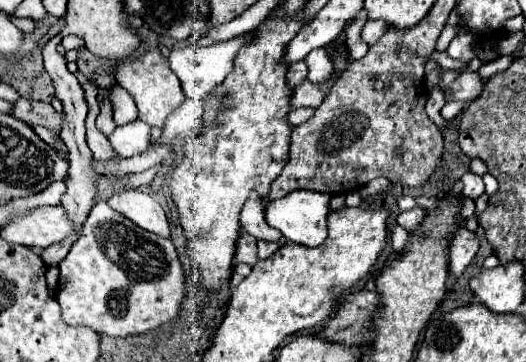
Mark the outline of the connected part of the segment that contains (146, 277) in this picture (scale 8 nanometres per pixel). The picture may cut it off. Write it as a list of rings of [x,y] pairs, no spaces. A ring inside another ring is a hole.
[[[97,202],[91,208],[81,228],[79,240],[73,244],[71,252],[63,258],[63,262],[59,262],[59,284],[55,290],[55,298],[61,306],[61,318],[71,326],[85,324],[91,326],[95,332],[121,338],[129,334],[143,334],[175,318],[185,296],[185,268],[177,258],[173,242],[139,228],[123,214],[115,212],[107,202]],[[105,252],[129,252],[129,274],[119,264],[115,264]]]

